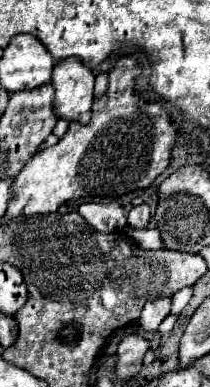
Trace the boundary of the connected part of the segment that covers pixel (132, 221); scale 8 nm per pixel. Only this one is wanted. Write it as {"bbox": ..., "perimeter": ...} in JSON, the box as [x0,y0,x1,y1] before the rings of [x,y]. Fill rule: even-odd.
{"bbox":[127,203,151,229],"perimeter":[[[143,203],[143,205],[137,205],[129,211],[127,215],[127,223],[129,227],[135,227],[135,229],[143,229],[147,223],[149,223],[149,217],[151,217],[151,211],[149,207]]]}

